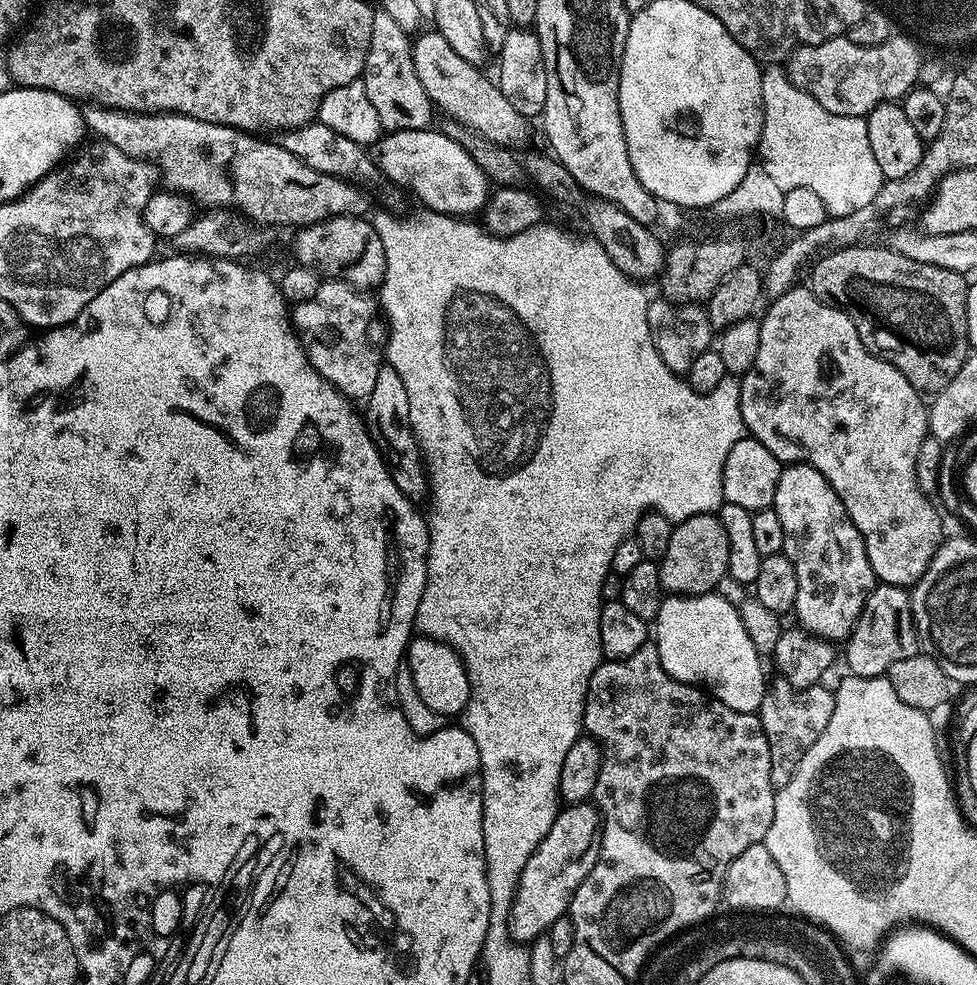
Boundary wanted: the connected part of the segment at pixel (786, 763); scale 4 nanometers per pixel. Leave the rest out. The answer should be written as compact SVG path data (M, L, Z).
M776 678L773 684L771 681L767 685L758 715L770 746L770 778L777 790L794 778L806 750L814 746L818 734L826 730L830 714L834 714L836 698L833 689L824 687L823 683L819 683L809 688L796 688L783 678Z

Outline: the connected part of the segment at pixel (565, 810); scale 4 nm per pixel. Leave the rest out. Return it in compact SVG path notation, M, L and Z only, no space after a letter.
M595 803L569 804L561 807L554 818L554 826L542 838L538 850L530 854L530 862L520 875L516 898L510 913L510 934L513 939L531 942L547 933L558 918L562 918L572 907L572 895L584 881L586 874L594 870L594 862L600 857L600 834L602 817Z

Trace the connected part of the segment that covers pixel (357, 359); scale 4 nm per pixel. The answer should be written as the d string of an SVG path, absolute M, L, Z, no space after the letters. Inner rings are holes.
M321 279L318 294L306 302L295 305L291 309L292 327L304 347L306 358L322 378L331 382L338 391L353 402L367 401L370 390L374 390L374 381L378 379L381 361L376 360L376 352L368 341L368 331L372 328L372 304L363 291L352 288L344 280Z

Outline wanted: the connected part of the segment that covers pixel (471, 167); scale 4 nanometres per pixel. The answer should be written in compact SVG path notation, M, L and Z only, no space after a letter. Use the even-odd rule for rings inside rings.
M426 127L384 132L370 148L372 161L378 166L381 177L400 188L409 188L424 203L423 207L433 212L457 218L472 214L468 212L479 213L488 201L490 181L454 138L446 138L443 130L432 131L431 127Z

